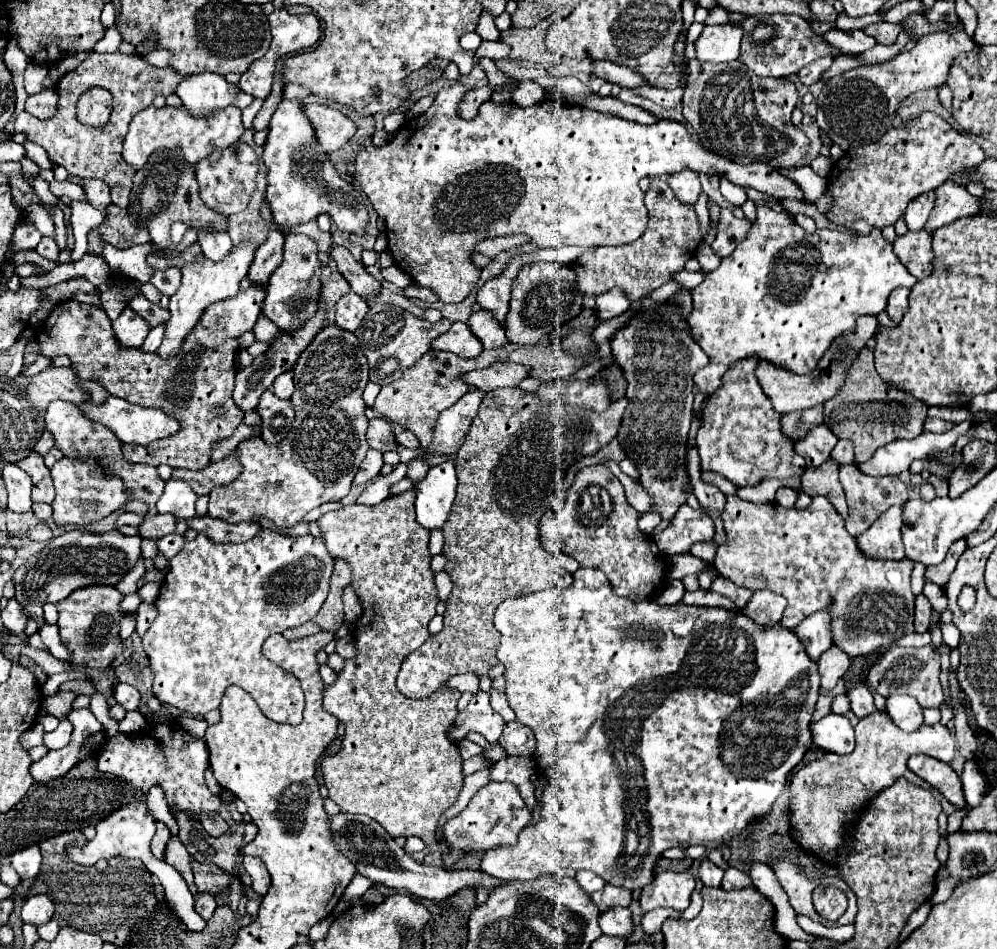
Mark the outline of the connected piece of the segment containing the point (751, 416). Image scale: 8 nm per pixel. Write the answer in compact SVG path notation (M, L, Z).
M755 357L741 359L723 375L723 387L711 393L701 413L703 425L697 433L701 469L715 471L737 487L757 485L765 477L801 477L805 471L803 457L795 453L793 443L779 429L781 415L771 407L771 401L755 379L757 363Z

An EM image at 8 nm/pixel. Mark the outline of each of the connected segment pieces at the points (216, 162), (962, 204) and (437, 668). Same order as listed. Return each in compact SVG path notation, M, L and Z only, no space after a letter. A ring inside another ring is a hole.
M233 143L223 151L211 153L207 159L199 161L195 167L195 177L201 185L201 199L217 213L233 215L247 207L249 197L255 189L255 175L257 175L257 155L249 145Z
M947 181L941 187L937 187L935 193L937 193L935 207L931 211L927 227L923 227L927 233L935 233L939 227L945 227L961 217L971 217L979 213L981 199L969 195L965 187Z
M495 389L485 395L479 405L479 415L475 417L465 443L459 447L453 465L457 471L457 497L449 521L443 525L445 545L441 555L447 557L445 573L453 581L451 595L447 599L445 623L437 635L431 635L423 647L415 649L403 659L397 687L409 699L425 699L437 691L451 675L475 673L485 675L489 667L497 665L499 631L493 625L493 613L497 605L513 595L525 595L531 591L541 591L556 587L566 589L559 577L571 579L571 575L557 563L557 559L541 547L539 539L539 519L549 509L551 499L561 487L563 475L579 459L597 453L607 445L621 425L621 415L627 407L627 399L613 401L607 411L587 411L585 407L563 407L563 403L543 403L535 393L515 389Z

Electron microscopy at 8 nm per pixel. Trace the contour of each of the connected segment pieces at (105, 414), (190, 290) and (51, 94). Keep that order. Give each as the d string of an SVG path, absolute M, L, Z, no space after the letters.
M109 397L103 405L93 405L91 401L85 401L85 403L79 403L79 407L85 411L85 415L93 421L101 421L105 427L109 427L117 439L121 443L139 443L139 445L149 445L157 439L163 439L163 437L171 437L175 435L179 429L181 429L181 423L167 415L163 409L159 407L141 407L141 405L133 405L133 403L127 403L119 397Z
M245 241L239 247L233 247L231 253L223 261L219 261L219 263L213 263L207 257L203 257L203 259L197 259L191 265L185 265L181 269L181 275L183 275L181 287L171 297L171 303L169 303L171 319L165 323L163 343L155 351L159 357L165 357L165 359L175 357L179 353L181 345L183 345L185 335L189 335L193 331L195 323L199 323L199 319L203 317L203 311L211 303L217 303L217 301L223 301L223 299L231 299L231 297L235 297L239 293L239 283L247 277L247 271L251 267L253 257L255 257L255 245Z
M51 87L51 89L45 89L37 95L31 95L27 99L27 105L25 105L25 111L35 115L35 117L53 117L55 111L57 111L57 105L59 105L59 95L57 95L57 89Z

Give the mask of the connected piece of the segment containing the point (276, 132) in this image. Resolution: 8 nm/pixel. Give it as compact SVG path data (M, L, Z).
M299 99L279 103L277 111L271 117L263 149L263 161L267 167L265 195L269 203L287 203L287 229L327 213L339 229L349 233L365 233L365 201L351 183L339 177L327 151L319 149L315 129L307 123Z

